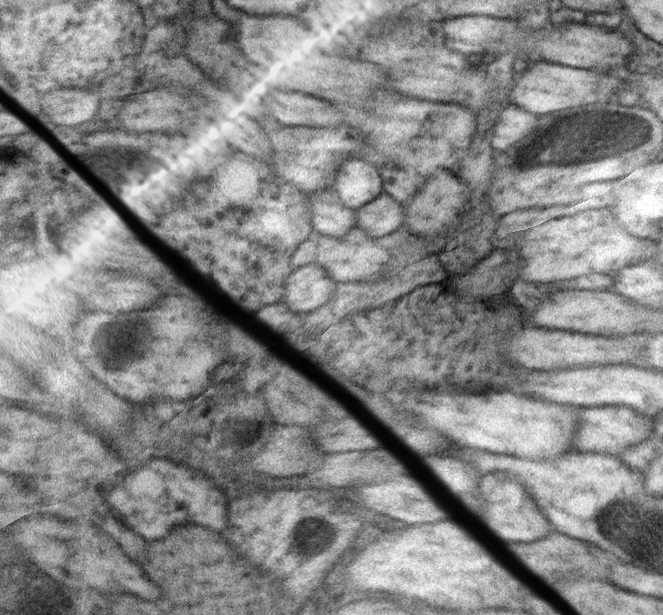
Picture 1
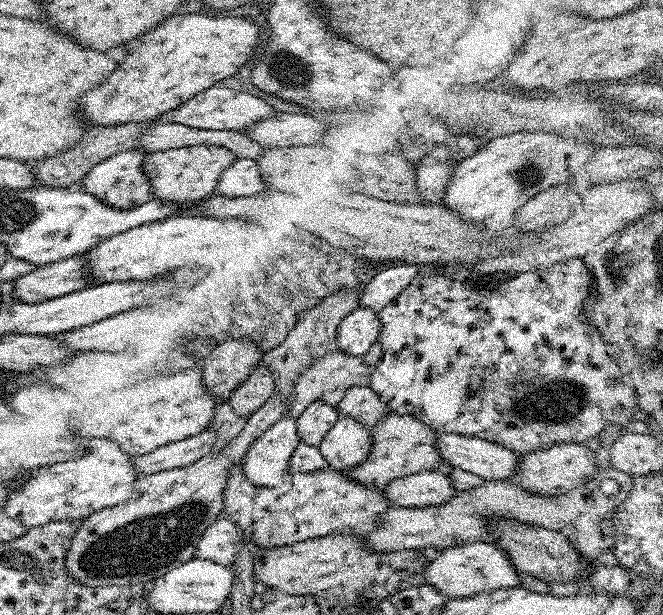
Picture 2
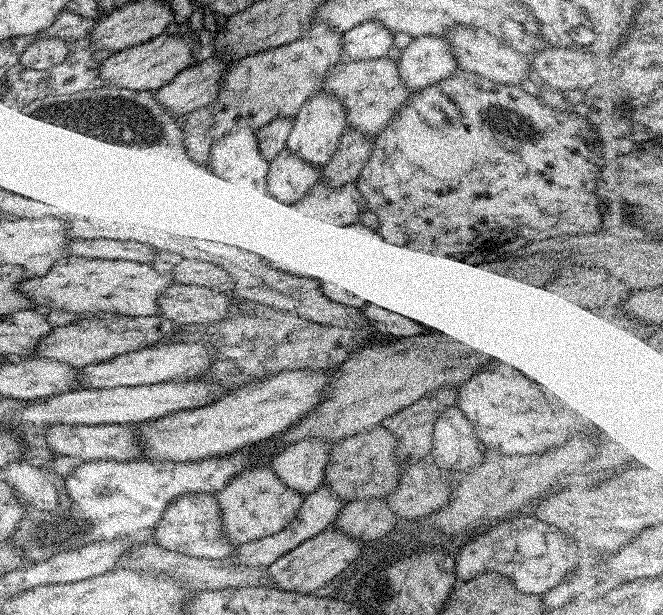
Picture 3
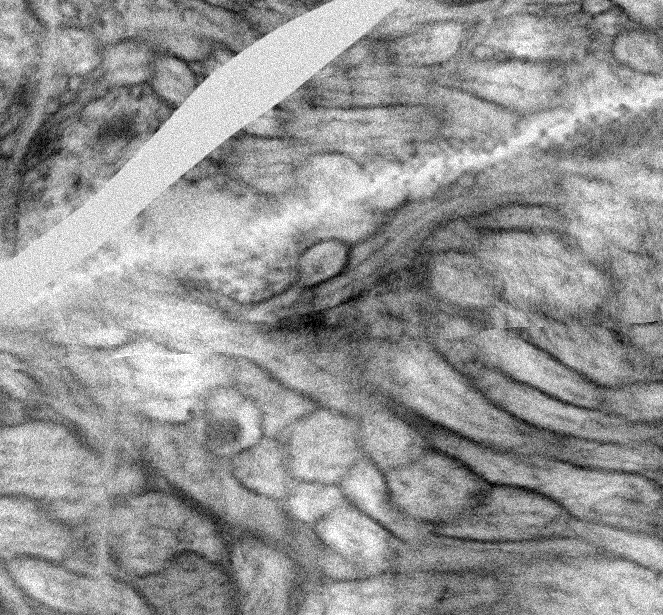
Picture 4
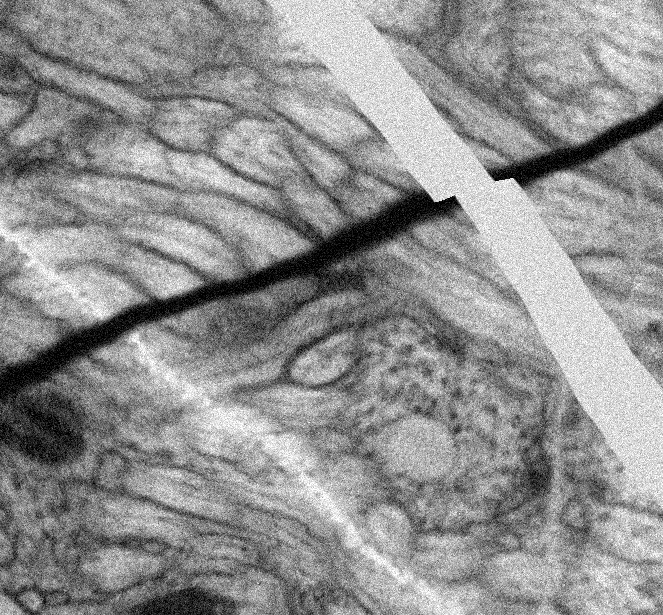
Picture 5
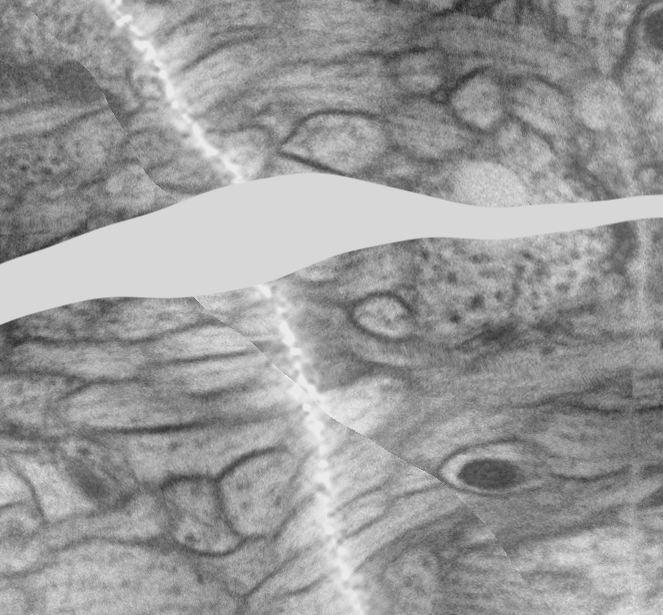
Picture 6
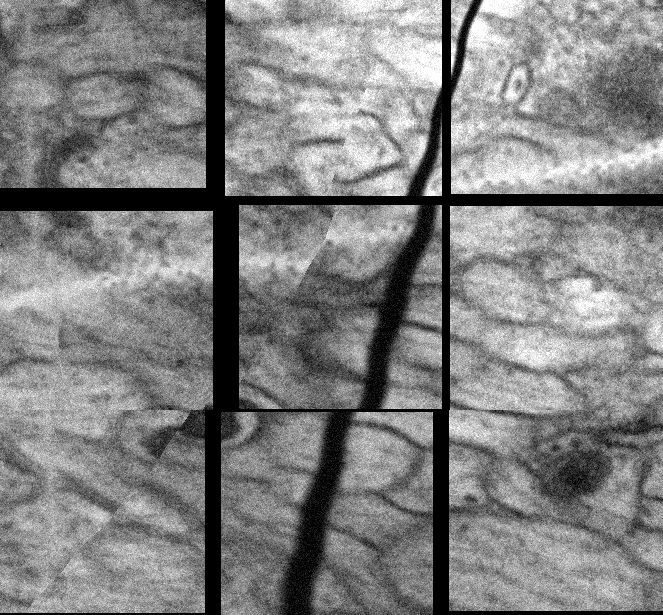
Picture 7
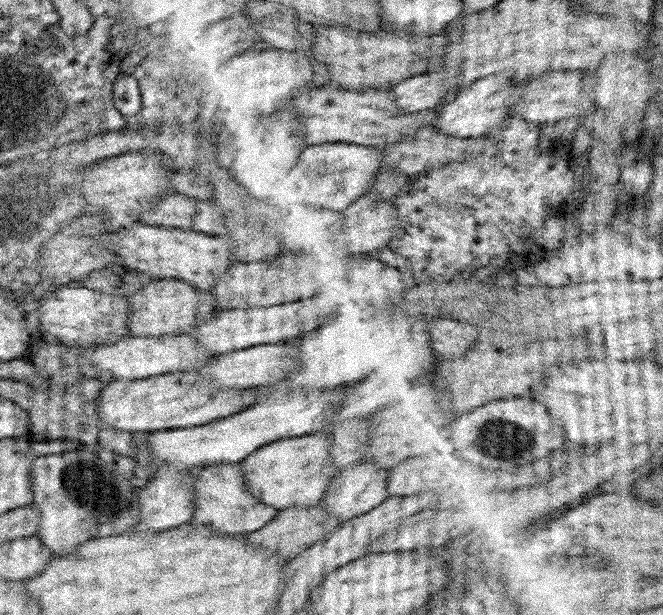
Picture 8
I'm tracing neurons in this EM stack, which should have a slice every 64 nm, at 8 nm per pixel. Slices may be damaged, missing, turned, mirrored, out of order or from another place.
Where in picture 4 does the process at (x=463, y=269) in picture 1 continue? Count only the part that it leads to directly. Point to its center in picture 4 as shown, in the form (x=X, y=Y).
(x=461, y=234)

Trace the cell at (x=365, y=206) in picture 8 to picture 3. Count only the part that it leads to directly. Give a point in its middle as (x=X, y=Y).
(x=321, y=212)

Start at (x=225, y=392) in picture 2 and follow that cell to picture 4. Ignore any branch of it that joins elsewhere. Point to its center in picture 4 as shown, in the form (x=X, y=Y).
(x=461, y=278)

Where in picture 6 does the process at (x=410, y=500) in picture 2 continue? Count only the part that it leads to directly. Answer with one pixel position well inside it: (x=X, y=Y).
(x=417, y=73)

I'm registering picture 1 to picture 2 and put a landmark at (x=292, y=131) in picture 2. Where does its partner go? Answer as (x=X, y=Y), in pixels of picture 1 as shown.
(x=337, y=468)

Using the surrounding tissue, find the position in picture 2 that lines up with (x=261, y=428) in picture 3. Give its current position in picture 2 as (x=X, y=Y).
(x=224, y=223)

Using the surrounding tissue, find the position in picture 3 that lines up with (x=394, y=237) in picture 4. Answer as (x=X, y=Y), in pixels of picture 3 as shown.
(x=271, y=275)

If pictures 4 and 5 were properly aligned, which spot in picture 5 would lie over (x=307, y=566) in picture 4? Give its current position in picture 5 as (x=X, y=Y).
(x=420, y=54)

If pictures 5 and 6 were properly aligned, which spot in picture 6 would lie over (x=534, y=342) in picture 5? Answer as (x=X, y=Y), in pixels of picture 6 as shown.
(x=593, y=363)

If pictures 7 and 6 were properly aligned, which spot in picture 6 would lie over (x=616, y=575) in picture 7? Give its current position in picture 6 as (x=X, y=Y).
(x=71, y=579)

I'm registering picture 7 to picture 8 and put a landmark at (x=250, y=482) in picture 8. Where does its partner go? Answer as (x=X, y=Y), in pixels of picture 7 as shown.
(x=406, y=464)

